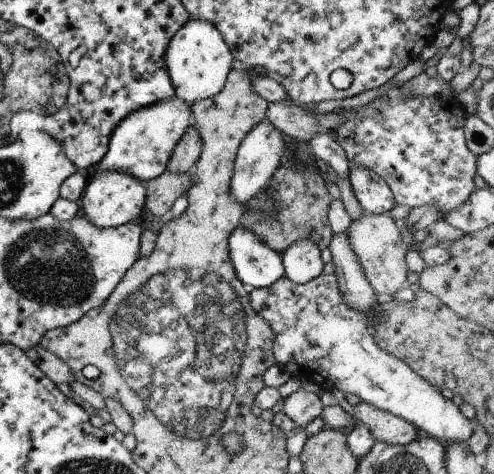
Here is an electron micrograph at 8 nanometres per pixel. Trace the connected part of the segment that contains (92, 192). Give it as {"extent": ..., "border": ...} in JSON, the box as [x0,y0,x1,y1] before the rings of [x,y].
{"extent":[81,170,146,228],"border":[[[105,170],[92,175],[81,197],[81,211],[86,219],[98,228],[110,228],[129,222],[137,217],[143,209],[146,196],[146,182],[125,172]]]}

